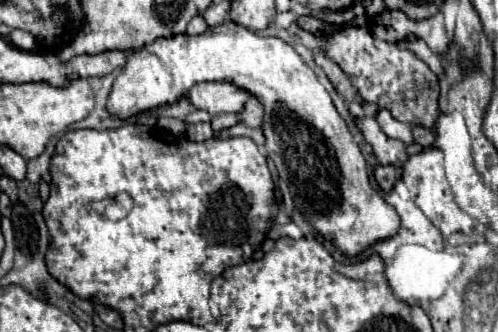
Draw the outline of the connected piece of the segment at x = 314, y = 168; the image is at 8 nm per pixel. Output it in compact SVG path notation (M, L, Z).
M225 21L217 27L209 27L201 35L177 35L171 39L157 39L155 43L143 45L135 49L127 57L127 65L121 75L115 79L113 89L107 99L107 111L117 119L129 119L133 115L157 109L165 103L173 105L187 97L191 87L201 81L223 81L239 85L255 95L265 107L263 133L267 137L267 153L275 161L279 177L289 183L291 197L295 207L307 217L307 221L327 239L331 239L345 255L355 257L363 249L371 245L371 241L389 239L399 229L399 215L385 199L371 187L367 175L367 163L361 155L357 143L353 143L351 133L337 113L329 93L319 83L317 75L305 61L297 55L297 51L277 37L259 37L243 25L233 21Z

